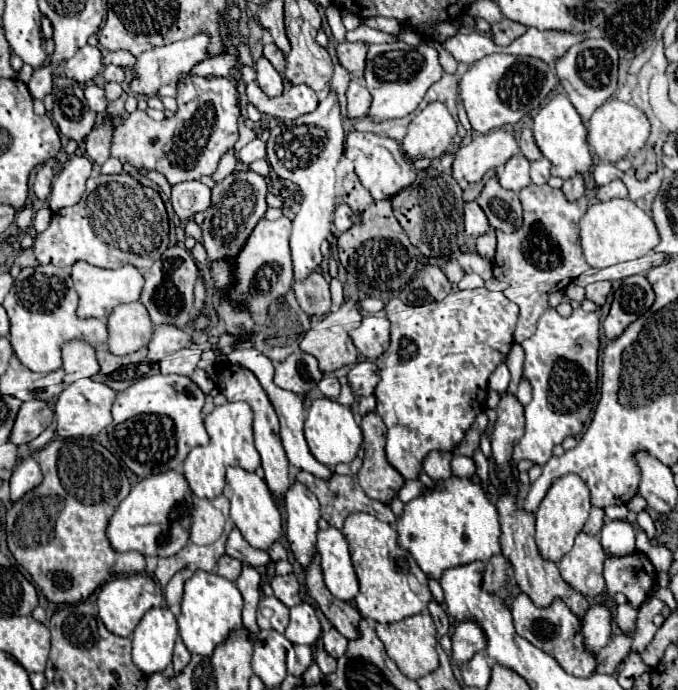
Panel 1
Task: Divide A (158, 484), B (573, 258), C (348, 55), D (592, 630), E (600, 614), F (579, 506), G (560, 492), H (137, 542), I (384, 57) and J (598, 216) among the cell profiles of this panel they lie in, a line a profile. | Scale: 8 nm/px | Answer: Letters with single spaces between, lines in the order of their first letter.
A H
B
C
D E
F G
I
J

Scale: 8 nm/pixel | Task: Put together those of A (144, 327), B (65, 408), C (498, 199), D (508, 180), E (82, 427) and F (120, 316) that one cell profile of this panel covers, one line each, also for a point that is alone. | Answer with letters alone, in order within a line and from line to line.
A F
B E
C
D

